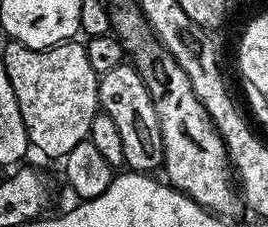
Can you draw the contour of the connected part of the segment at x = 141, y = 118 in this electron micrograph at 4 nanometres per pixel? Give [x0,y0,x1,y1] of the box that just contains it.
[98,63,164,174]

